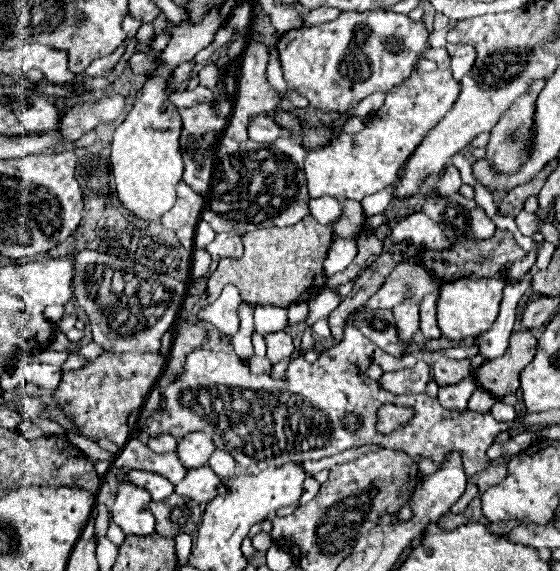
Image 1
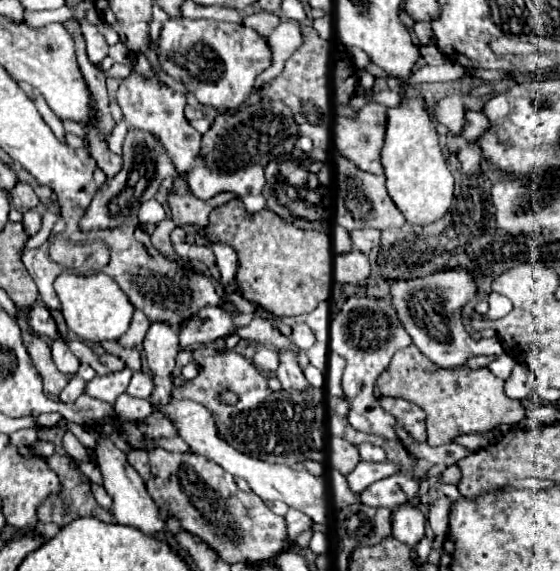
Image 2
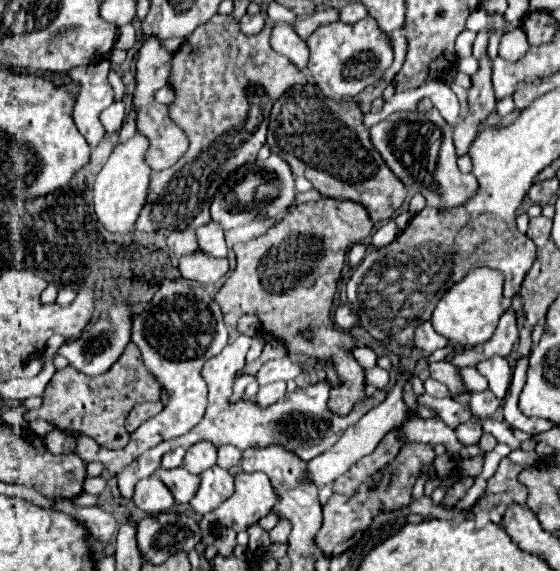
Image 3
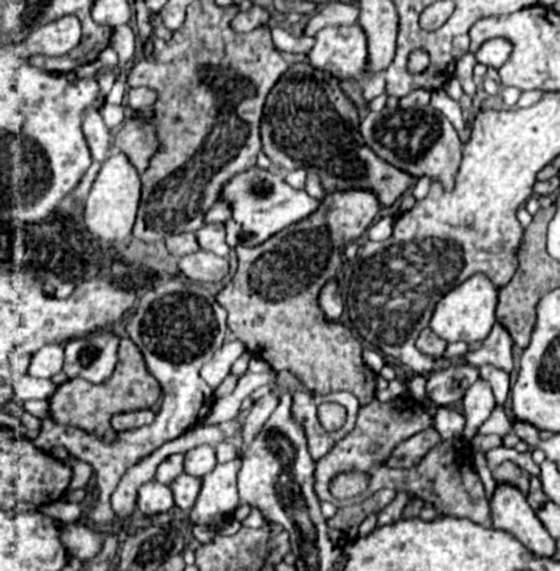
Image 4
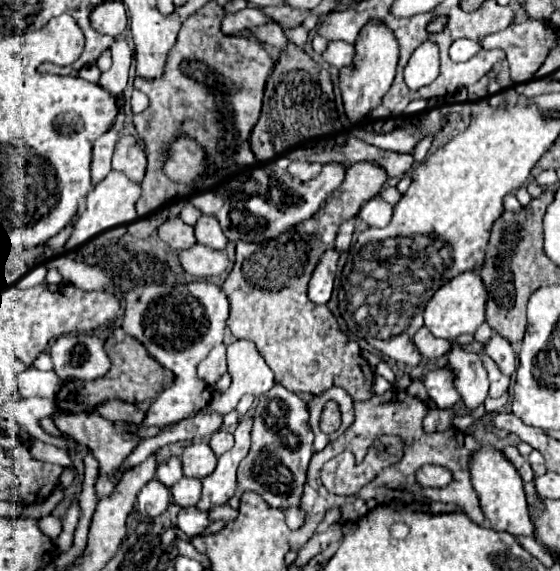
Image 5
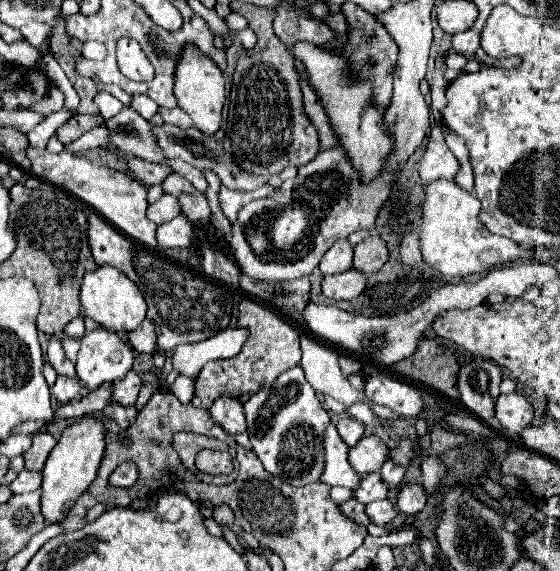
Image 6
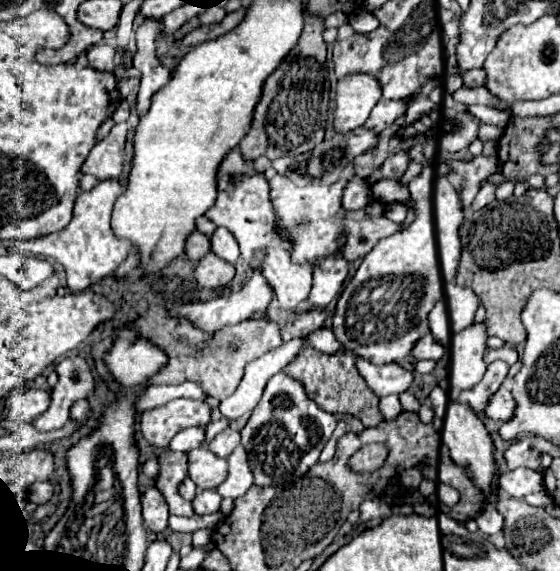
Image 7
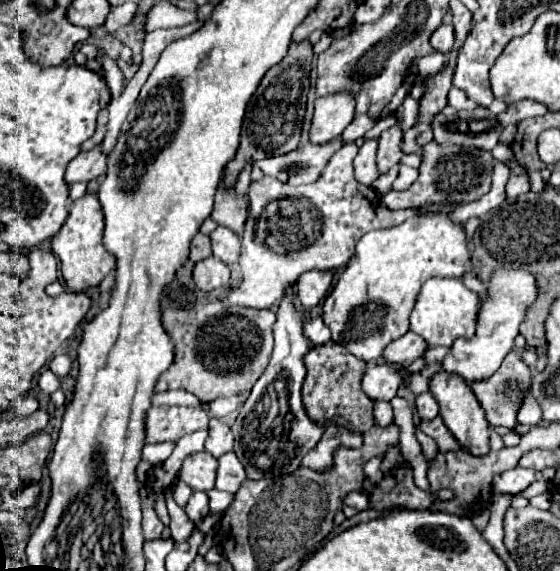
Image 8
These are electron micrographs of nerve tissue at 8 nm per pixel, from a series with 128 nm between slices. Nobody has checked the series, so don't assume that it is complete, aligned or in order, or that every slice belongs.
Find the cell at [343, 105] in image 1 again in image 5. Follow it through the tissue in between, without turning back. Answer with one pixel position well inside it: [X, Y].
[340, 54]

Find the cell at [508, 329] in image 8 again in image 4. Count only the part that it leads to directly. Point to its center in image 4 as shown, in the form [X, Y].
[479, 403]

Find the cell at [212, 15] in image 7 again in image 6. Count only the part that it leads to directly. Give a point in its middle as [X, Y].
[336, 22]

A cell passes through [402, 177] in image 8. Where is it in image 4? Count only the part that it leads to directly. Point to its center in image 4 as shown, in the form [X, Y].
[438, 244]

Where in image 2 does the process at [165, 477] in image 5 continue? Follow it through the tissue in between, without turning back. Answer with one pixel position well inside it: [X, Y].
[368, 452]

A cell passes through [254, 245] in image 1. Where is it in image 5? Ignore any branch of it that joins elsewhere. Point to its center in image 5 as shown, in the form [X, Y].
[268, 293]

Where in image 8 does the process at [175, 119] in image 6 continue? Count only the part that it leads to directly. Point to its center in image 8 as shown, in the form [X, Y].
[362, 124]

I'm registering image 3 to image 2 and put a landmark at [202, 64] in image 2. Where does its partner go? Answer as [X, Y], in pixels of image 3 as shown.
[364, 64]

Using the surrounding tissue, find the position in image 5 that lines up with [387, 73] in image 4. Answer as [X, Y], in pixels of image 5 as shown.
[391, 83]

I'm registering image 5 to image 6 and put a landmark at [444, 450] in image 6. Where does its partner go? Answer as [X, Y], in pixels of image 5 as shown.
[120, 456]

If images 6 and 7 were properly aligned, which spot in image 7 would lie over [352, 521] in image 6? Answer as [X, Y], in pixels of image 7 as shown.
[220, 531]

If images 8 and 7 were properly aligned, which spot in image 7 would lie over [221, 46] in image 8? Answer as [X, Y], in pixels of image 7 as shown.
[231, 46]

